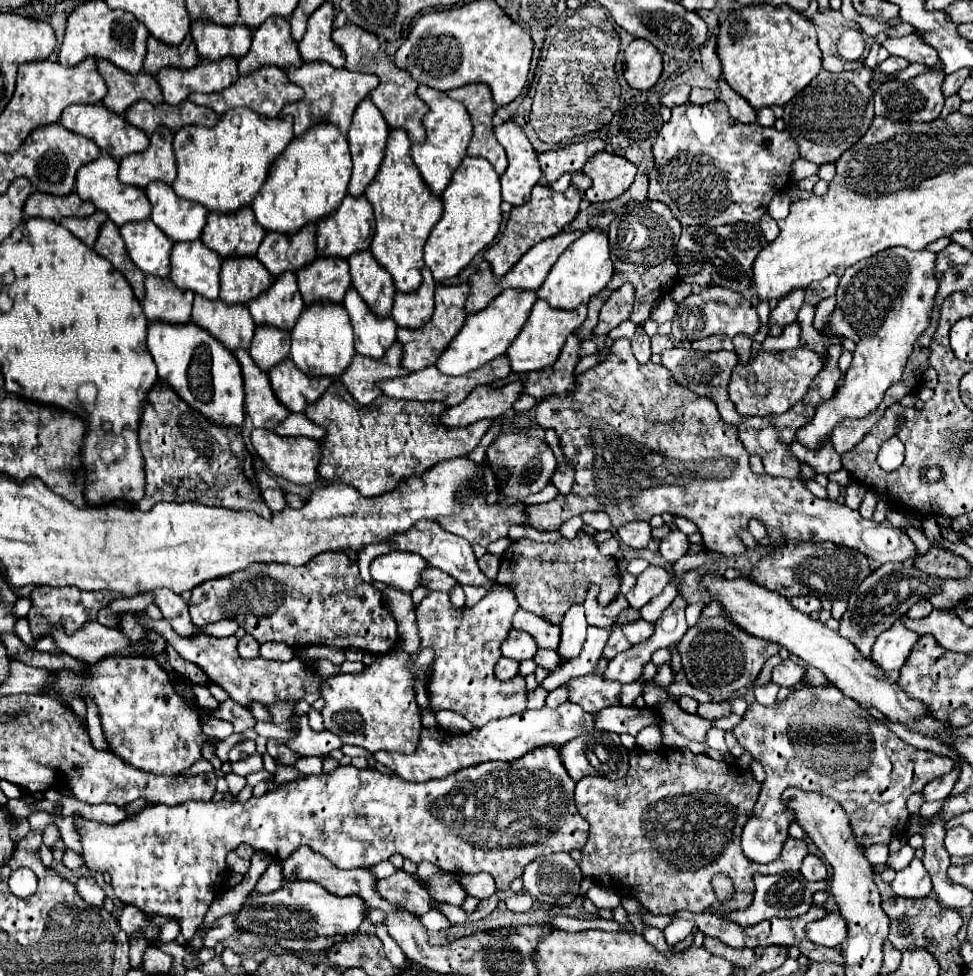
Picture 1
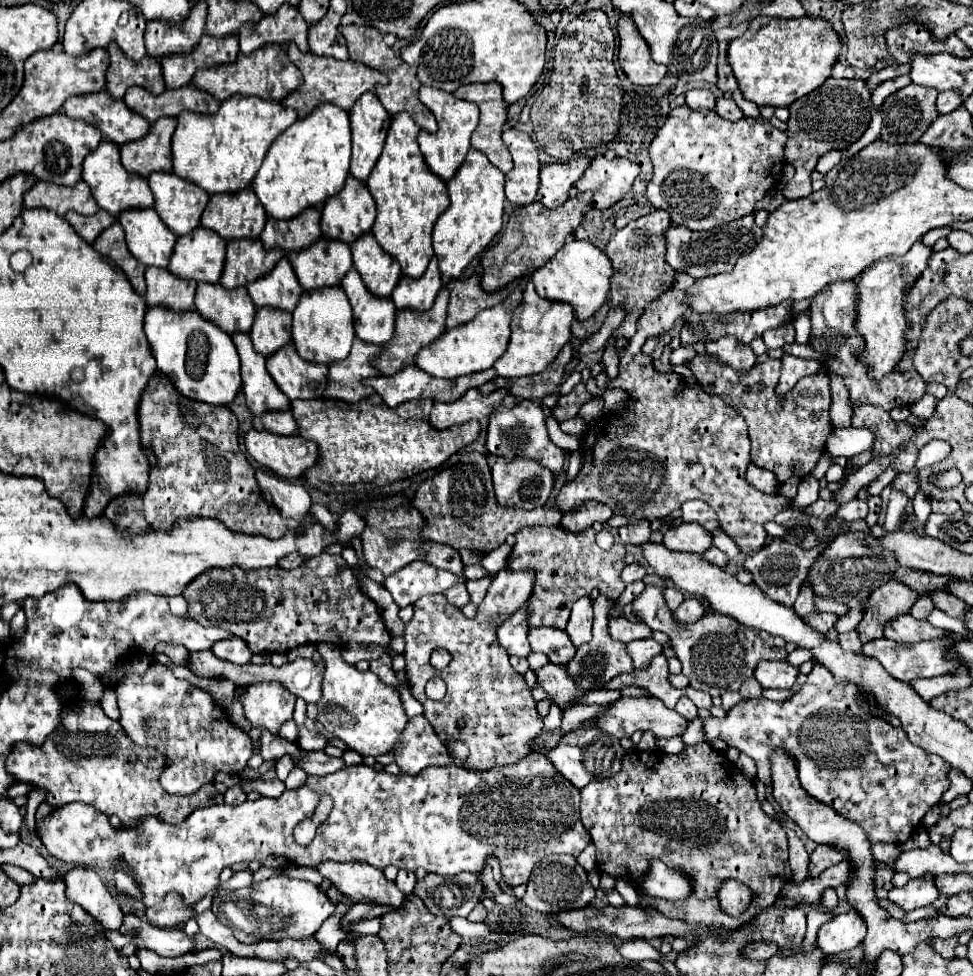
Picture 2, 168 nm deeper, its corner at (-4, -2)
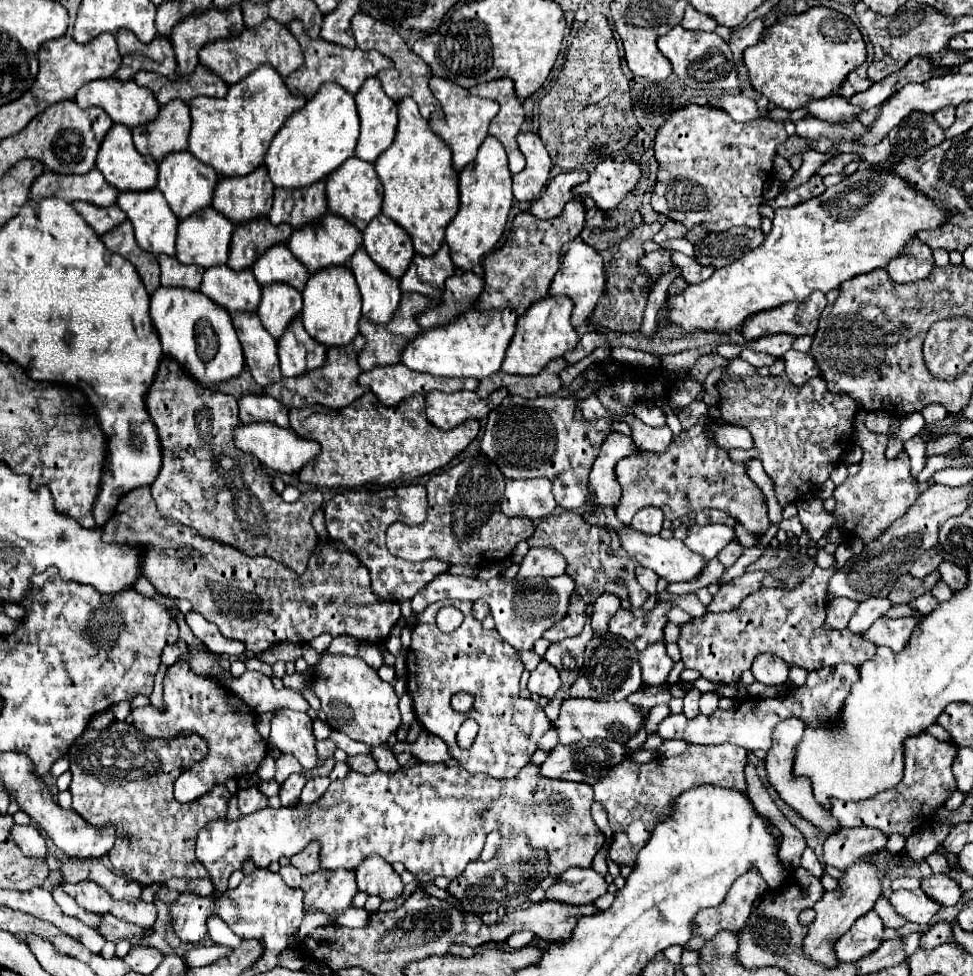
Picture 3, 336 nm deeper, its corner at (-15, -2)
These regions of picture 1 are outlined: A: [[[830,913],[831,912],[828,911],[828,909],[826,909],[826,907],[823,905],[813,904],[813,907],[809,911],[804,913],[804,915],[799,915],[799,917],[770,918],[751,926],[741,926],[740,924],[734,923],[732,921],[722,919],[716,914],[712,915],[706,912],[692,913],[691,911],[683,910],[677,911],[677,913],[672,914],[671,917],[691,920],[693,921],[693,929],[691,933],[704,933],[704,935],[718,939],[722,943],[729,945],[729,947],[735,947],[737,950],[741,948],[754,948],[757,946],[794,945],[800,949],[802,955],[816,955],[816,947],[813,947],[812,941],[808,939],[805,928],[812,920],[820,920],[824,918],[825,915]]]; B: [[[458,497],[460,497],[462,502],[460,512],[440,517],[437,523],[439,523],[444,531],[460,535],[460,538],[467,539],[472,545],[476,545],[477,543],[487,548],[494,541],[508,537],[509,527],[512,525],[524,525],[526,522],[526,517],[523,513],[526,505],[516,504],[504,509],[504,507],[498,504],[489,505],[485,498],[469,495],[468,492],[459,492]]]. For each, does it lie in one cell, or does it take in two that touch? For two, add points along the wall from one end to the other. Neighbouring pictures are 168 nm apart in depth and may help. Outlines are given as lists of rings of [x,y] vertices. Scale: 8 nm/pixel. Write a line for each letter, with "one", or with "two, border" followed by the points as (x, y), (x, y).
A: one
B: one

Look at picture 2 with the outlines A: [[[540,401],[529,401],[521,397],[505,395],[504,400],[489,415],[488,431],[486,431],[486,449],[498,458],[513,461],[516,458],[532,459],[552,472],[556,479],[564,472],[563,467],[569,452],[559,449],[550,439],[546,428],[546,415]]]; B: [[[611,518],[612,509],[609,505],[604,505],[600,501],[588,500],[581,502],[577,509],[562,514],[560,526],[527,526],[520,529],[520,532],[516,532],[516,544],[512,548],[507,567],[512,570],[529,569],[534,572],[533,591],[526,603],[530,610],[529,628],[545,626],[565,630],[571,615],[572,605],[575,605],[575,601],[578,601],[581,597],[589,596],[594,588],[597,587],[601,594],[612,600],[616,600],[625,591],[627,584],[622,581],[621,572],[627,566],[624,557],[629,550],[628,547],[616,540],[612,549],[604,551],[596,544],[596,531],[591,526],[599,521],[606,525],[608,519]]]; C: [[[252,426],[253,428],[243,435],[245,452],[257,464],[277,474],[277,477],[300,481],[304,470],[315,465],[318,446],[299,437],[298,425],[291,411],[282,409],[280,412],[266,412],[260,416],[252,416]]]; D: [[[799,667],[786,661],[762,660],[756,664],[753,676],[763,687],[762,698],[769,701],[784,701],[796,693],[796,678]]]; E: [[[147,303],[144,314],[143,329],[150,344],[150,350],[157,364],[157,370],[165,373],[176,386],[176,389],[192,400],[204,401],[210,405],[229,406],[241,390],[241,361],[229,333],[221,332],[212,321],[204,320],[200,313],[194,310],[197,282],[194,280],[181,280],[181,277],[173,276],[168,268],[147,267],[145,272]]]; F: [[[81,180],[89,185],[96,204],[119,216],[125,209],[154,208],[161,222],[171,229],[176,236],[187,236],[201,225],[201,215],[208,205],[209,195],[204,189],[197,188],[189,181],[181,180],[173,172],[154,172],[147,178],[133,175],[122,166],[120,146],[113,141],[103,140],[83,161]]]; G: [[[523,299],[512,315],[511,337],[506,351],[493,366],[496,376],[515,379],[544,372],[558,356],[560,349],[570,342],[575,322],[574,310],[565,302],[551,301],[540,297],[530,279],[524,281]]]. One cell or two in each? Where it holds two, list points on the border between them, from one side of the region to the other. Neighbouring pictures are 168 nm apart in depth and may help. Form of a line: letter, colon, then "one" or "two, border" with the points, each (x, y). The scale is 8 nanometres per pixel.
A: one
B: two, border (560, 526), (573, 532), (579, 532), (591, 526)
C: two, border (253, 428), (265, 429), (276, 434), (296, 434)
D: two, border (795, 688), (779, 688), (763, 689)
E: two, border (148, 307), (162, 306), (167, 310), (173, 311), (193, 309)
F: two, border (147, 178), (148, 188), (153, 197), (153, 207)
G: one

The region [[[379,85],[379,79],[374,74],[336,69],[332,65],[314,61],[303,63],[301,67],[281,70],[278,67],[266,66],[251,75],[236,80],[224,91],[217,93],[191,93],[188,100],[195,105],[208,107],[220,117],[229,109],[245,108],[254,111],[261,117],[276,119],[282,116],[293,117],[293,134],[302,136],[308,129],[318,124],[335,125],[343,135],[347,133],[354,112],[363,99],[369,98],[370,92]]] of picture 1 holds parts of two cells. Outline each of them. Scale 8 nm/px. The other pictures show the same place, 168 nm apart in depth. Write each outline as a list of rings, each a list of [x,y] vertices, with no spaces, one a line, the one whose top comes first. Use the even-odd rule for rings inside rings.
[[[322,61],[304,62],[301,67],[289,68],[286,72],[290,82],[304,90],[304,97],[300,102],[291,103],[281,111],[282,116],[293,117],[294,136],[302,136],[318,124],[329,124],[335,125],[343,137],[347,137],[358,105],[363,99],[369,98],[370,92],[379,85],[379,79],[374,74],[336,69]]]
[[[266,66],[260,68],[259,71],[251,73],[251,75],[242,77],[236,80],[224,91],[217,93],[191,93],[188,100],[195,105],[208,107],[216,112],[217,117],[220,117],[229,111],[229,109],[245,108],[254,111],[261,117],[267,119],[276,119],[281,116],[281,111],[284,110],[291,103],[300,102],[304,97],[304,90],[298,85],[290,82],[285,70],[278,69],[278,67]]]

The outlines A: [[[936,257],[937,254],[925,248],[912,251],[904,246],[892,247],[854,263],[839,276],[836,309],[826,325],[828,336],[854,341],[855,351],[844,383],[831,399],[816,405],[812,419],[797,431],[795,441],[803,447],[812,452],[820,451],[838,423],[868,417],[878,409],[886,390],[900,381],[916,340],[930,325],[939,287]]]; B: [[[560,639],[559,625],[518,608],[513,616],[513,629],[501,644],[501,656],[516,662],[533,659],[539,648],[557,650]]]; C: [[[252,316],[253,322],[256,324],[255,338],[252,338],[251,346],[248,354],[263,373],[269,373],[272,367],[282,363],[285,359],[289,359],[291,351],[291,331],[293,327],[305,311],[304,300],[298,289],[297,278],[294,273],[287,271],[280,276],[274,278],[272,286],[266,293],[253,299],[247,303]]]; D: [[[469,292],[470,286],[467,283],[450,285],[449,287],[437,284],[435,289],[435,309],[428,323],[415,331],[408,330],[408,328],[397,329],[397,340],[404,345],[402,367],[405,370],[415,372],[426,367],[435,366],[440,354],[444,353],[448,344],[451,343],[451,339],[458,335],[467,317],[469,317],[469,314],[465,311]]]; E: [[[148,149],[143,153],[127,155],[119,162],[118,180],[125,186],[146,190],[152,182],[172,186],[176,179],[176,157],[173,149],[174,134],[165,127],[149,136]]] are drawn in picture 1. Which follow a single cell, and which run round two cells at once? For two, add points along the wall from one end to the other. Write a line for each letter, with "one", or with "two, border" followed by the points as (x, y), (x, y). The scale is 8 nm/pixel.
A: one
B: two, border (513, 628), (527, 632), (538, 648)
C: two, border (257, 326), (275, 326), (278, 329), (290, 332)
D: one
E: one

